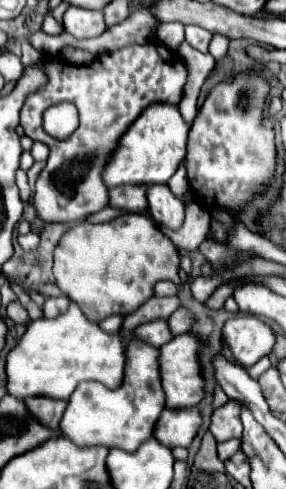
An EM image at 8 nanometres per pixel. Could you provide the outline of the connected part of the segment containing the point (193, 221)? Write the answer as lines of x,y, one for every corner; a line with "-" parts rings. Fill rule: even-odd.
191,202
187,206
187,218
179,230
165,230
165,226
159,226
159,230
179,248
179,250
197,250
199,244
205,240
205,234
209,230
209,212
203,210
197,202

